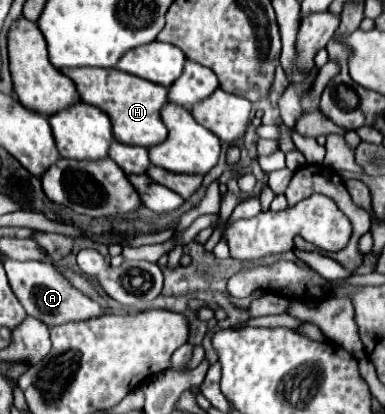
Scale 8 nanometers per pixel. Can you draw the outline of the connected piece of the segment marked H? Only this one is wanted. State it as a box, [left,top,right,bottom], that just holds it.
[62,68,168,146]

